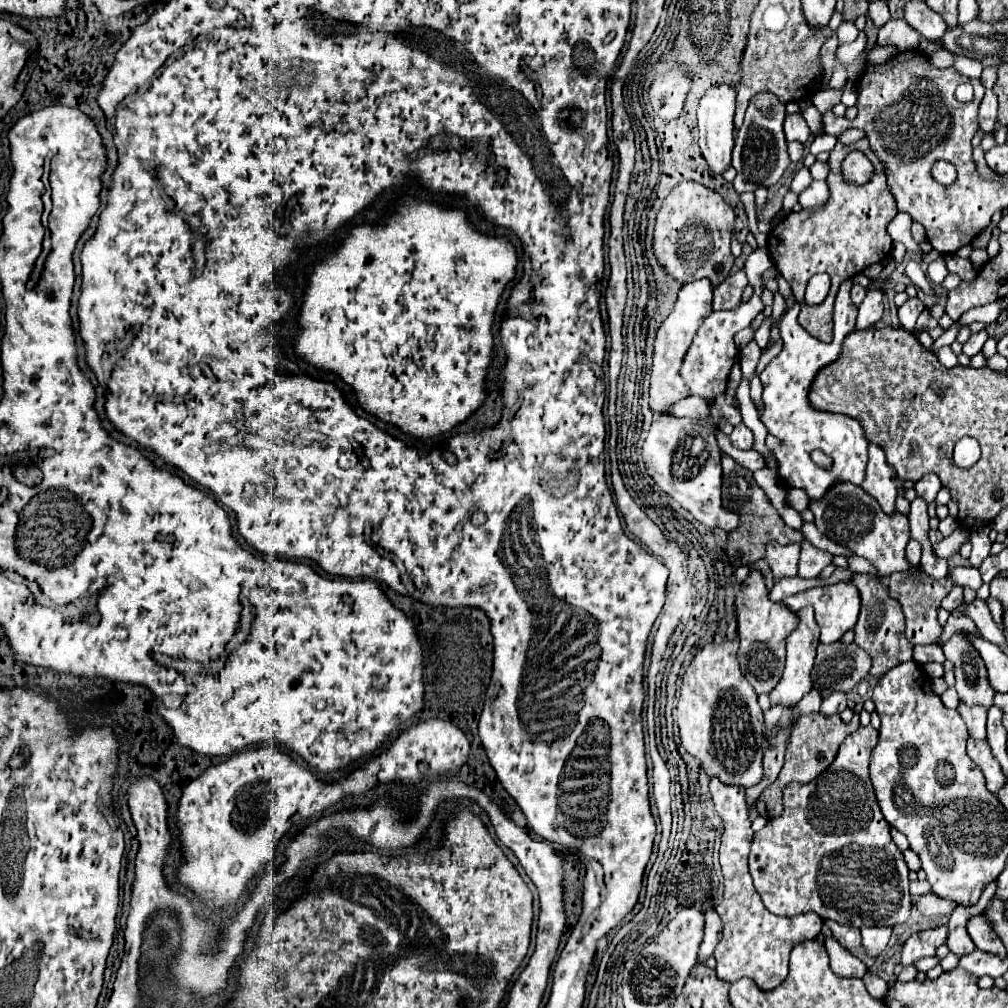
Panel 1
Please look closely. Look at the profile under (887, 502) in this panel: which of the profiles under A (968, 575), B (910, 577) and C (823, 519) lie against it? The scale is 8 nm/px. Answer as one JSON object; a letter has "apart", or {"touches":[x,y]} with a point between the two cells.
{"A":"apart","B":"apart","C":{"touches":[876,502]}}

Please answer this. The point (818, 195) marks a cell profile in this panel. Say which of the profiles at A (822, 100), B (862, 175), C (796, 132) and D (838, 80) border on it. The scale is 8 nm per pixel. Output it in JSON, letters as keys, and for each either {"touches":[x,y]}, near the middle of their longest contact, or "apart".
{"A":"apart","B":"apart","C":"apart","D":"apart"}

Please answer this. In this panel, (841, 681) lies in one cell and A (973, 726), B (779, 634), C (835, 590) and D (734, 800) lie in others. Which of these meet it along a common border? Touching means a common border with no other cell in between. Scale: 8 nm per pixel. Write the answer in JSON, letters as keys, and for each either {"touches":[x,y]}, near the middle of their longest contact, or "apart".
{"A":"apart","B":"apart","C":{"touches":[829,643]},"D":"apart"}

